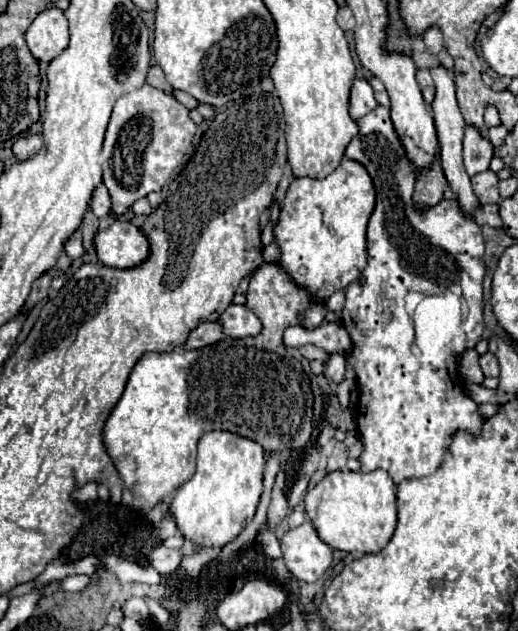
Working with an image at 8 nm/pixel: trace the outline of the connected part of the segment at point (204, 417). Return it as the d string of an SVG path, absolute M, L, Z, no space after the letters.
M261 264L249 280L247 304L253 304L255 314L265 314L265 328L259 336L239 340L225 338L199 350L177 348L169 354L147 352L133 366L125 392L103 426L103 444L123 484L135 496L135 508L139 512L147 514L153 506L171 496L195 474L193 458L197 442L205 432L233 432L237 436L255 440L263 446L265 452L271 454L281 454L283 450L299 450L311 442L315 430L311 382L301 362L287 354L281 336L287 326L299 324L299 314L311 308L313 300L277 264Z

